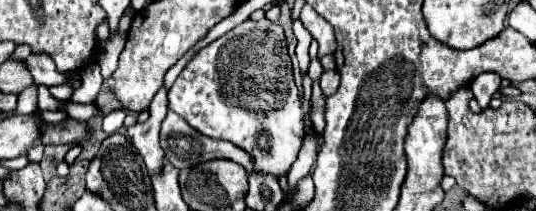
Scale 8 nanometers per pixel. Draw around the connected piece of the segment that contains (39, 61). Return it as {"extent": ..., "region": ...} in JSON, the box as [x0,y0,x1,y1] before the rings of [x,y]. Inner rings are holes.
{"extent":[27,54,67,86],"region":[[[31,54],[27,60],[27,68],[35,80],[35,84],[45,84],[45,86],[55,86],[61,82],[67,82],[65,74],[57,72],[51,56],[45,54]]]}

